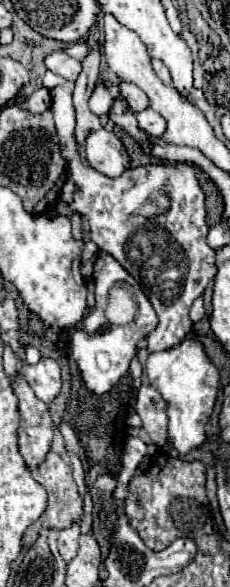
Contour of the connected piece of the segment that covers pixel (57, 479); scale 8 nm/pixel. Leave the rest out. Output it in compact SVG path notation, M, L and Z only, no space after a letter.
M50 451L46 455L46 459L36 469L32 469L30 473L46 489L48 507L42 513L42 517L26 531L26 535L22 539L22 547L32 547L32 543L38 539L40 529L66 529L66 527L70 527L74 521L78 521L82 517L82 499L78 497L78 489L76 489L76 483L72 479L72 467L58 453Z

